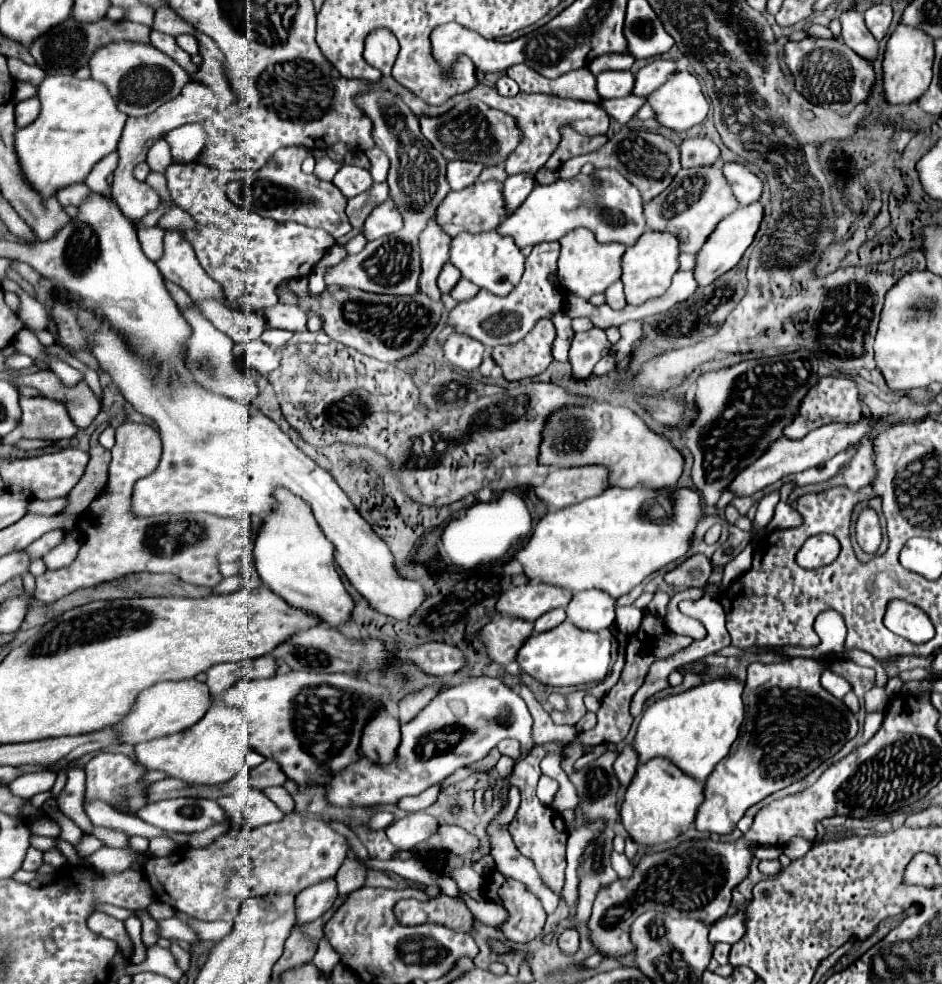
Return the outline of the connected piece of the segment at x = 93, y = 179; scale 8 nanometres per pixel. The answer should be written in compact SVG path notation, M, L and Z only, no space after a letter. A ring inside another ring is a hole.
M115 152L105 156L103 160L99 160L93 166L93 170L89 172L89 176L85 178L85 186L89 186L91 192L103 194L103 196L111 196L111 188L107 184L107 176L117 168L117 160L119 160L119 156Z

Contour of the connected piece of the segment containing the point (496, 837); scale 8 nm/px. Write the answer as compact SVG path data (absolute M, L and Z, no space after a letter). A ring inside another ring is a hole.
M511 788L511 790L509 790L509 796L507 796L507 804L499 810L499 814L497 814L497 816L489 822L489 826L487 826L487 836L489 836L489 842L491 842L491 852L489 852L489 854L493 856L497 870L501 870L501 872L503 872L505 876L509 876L509 878L515 878L515 880L519 880L519 882L525 882L527 888L541 898L545 912L551 912L551 914L553 914L555 908L557 908L557 904L559 904L559 896L557 896L555 892L551 892L549 888L543 886L543 882L541 882L541 878L539 878L533 862L529 862L525 856L521 856L521 852L515 848L515 844L513 844L513 840L511 840L511 834L507 832L507 828L509 828L513 816L515 816L515 812L517 812L517 808L519 808L519 802L521 802L519 790L517 790L517 788Z

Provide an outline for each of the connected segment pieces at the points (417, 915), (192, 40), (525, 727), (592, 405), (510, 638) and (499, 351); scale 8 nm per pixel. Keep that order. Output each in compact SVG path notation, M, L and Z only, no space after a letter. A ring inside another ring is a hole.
M445 894L420 902L415 899L403 899L394 908L401 924L413 926L423 922L441 922L453 930L471 932L471 912L461 898L447 898Z
M179 34L179 36L175 36L175 42L177 42L177 46L183 48L187 54L191 54L191 56L199 54L199 42L197 42L197 38L195 38L193 34Z
M471 678L441 692L411 722L401 726L401 746L393 764L377 766L361 758L335 776L327 788L327 802L345 808L395 804L399 798L421 794L425 788L443 782L459 768L473 768L505 738L519 740L523 754L527 754L533 748L531 724L523 698L499 678Z
M591 400L581 408L567 408L553 414L543 432L539 454L541 464L549 466L585 466L605 464L611 470L609 482L619 488L645 484L649 488L675 486L683 474L683 456L663 434L655 434L633 410L609 402Z
M497 616L481 630L479 636L485 642L489 656L501 666L507 666L515 660L517 650L523 646L529 634L533 634L531 622L513 616Z
M541 320L521 342L513 346L493 348L493 360L503 368L503 376L509 382L539 376L551 362L551 344L555 340L555 326L549 320Z

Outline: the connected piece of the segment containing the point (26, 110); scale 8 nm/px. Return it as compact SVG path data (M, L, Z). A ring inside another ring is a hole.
M35 96L15 104L15 124L17 124L17 128L29 126L37 116L39 116L39 100Z

